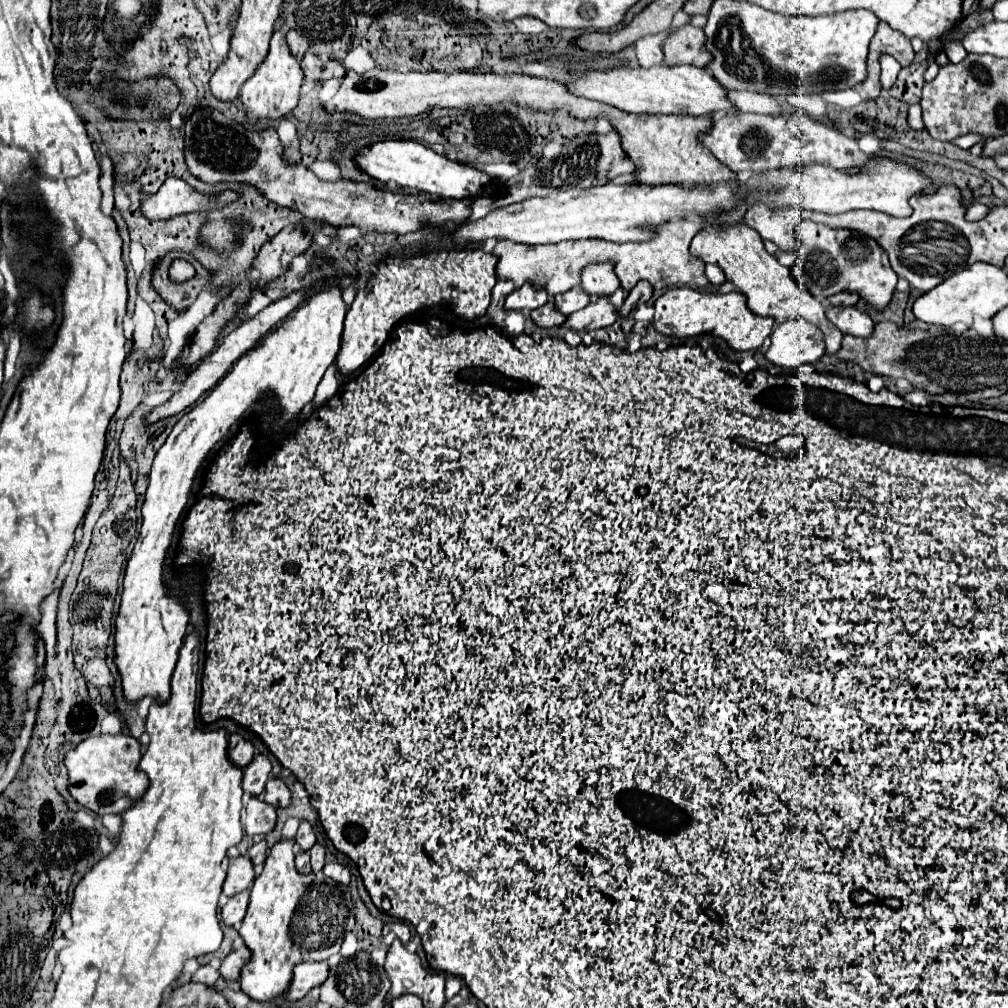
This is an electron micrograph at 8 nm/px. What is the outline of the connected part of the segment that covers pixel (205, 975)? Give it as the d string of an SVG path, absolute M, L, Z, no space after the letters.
M204 964L204 966L200 966L200 968L194 972L194 976L192 976L194 982L202 982L202 984L208 984L208 986L216 984L218 978L220 978L220 972L218 972L212 964Z

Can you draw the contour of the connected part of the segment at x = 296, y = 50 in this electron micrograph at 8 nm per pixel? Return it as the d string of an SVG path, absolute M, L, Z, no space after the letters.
M290 30L288 32L288 44L290 44L290 50L292 50L292 54L298 58L298 60L302 60L302 56L304 56L304 52L308 50L308 40L302 36L302 34L298 34L296 30Z

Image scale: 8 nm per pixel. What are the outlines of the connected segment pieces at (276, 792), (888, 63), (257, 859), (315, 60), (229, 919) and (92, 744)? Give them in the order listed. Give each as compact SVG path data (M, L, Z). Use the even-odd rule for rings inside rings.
M272 778L266 784L266 792L264 792L262 800L276 806L276 808L286 808L286 806L290 806L290 790L286 788L286 784L282 780Z
M887 54L880 57L880 65L880 80L882 80L882 88L884 88L884 90L888 90L888 88L896 82L896 76L898 76L902 66L898 64L898 60L896 60L896 58Z
M262 840L262 842L258 842L258 844L254 844L254 846L250 846L248 848L248 856L250 856L250 860L252 860L252 864L254 866L260 866L260 864L264 864L264 860L266 860L266 842Z
M306 52L304 60L302 60L302 70L306 74L306 80L318 80L318 82L326 82L330 78L340 78L346 72L342 62L326 64L312 52Z
M248 890L240 892L240 894L234 894L228 904L222 908L222 922L226 926L232 926L232 928L238 928L240 922L244 920L244 914L246 914L246 908L248 908Z
M100 734L80 742L76 748L64 754L64 766L68 768L68 792L86 810L98 816L122 814L132 802L148 790L148 776L138 770L140 744L128 734Z

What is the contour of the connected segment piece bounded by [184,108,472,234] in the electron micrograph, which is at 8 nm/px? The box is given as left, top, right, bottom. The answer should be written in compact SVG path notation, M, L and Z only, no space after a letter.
M196 108L192 112L192 116L188 116L184 120L184 140L186 140L184 154L186 154L188 170L196 178L200 178L202 182L208 182L208 184L218 184L218 182L250 184L250 186L258 188L262 192L262 196L266 196L274 204L294 208L302 216L310 218L310 220L328 222L334 228L356 224L356 226L360 226L362 232L374 232L376 230L376 232L398 232L398 234L406 234L406 232L418 230L418 226L422 222L426 222L426 220L430 220L434 224L444 224L444 222L462 224L462 222L468 220L468 216L472 212L470 210L472 198L468 198L468 200L444 200L440 196L436 198L436 196L428 196L428 194L422 194L422 192L418 192L418 194L384 192L384 190L376 190L372 184L358 184L358 182L352 182L352 180L338 180L338 182L320 180L304 164L286 164L282 160L282 144L280 144L278 134L276 134L274 128L248 130L242 124L226 118L222 112L212 110L212 108Z

